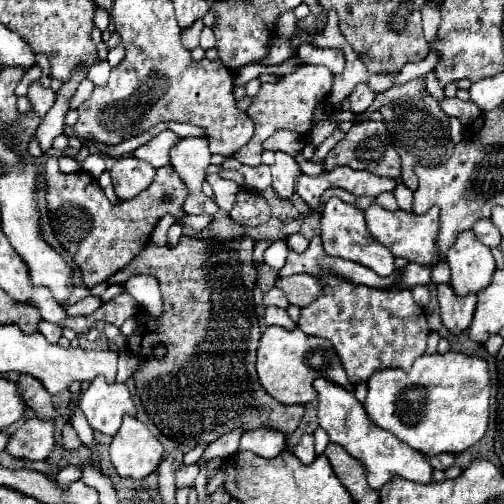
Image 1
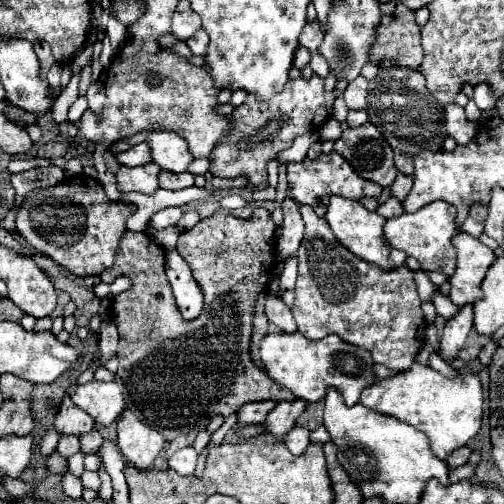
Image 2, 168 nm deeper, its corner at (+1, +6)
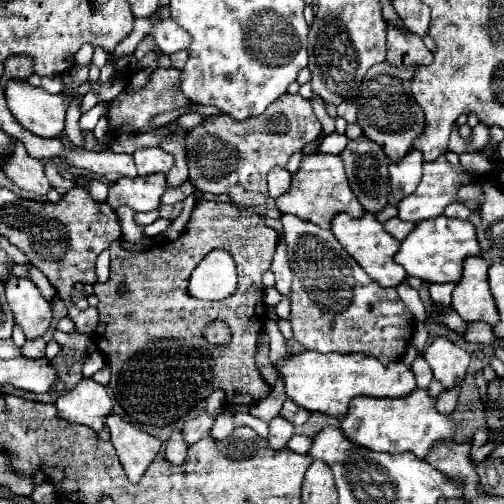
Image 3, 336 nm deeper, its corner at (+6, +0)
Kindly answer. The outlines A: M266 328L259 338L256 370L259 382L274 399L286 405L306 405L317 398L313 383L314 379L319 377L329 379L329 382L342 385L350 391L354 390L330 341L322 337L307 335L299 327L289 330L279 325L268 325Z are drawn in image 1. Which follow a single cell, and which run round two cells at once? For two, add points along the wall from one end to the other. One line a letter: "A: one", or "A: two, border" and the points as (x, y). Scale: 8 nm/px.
A: one

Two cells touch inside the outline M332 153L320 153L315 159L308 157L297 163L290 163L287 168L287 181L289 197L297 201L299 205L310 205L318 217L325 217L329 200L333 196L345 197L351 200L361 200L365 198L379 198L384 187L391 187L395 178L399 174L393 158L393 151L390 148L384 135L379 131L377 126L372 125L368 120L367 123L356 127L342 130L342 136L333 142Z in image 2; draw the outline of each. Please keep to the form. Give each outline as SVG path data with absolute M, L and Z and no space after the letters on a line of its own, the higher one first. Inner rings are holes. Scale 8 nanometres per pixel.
M369 120L361 127L356 127L356 129L342 130L342 136L333 143L335 152L342 155L350 163L351 168L354 169L359 177L378 184L382 188L393 185L395 178L399 174L394 163L393 151L388 142L386 142L384 135Z
M335 150L332 153L320 153L315 159L308 157L297 163L290 163L287 168L289 197L299 205L310 205L318 217L325 217L329 200L333 196L345 197L351 200L379 198L383 188L359 177L351 168L350 163Z

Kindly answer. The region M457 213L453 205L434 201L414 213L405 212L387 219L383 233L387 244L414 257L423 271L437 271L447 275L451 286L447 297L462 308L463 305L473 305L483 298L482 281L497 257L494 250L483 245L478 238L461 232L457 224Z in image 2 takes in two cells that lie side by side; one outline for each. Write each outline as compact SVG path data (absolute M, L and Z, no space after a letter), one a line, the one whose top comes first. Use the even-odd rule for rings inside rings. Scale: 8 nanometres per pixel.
M444 201L425 204L414 213L402 213L400 216L387 219L383 233L387 244L394 249L407 253L420 263L423 271L438 272L453 276L457 266L457 252L452 243L453 238L461 232L457 224L458 210Z
M459 232L452 243L457 252L457 266L453 276L449 277L451 288L447 297L462 308L483 298L482 281L497 257L494 250L464 232Z

